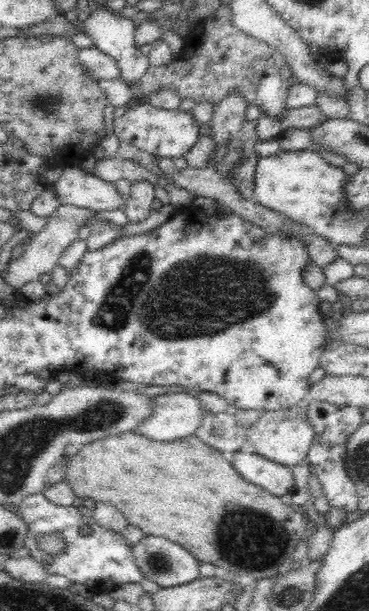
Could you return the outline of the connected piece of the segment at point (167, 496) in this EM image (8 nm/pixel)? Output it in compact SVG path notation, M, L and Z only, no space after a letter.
M135 431L107 435L106 437L78 447L78 451L74 455L67 455L66 465L64 467L64 481L73 489L76 497L78 496L82 499L91 498L91 500L95 500L95 502L104 502L105 504L115 506L115 508L119 508L119 512L125 516L128 525L141 528L145 535L165 536L167 540L171 540L173 543L177 542L177 544L180 544L180 546L189 550L190 554L197 556L197 560L202 564L210 563L215 565L219 572L240 576L247 578L247 580L267 578L267 576L277 578L279 576L279 566L282 564L285 565L292 560L293 553L297 549L298 543L306 540L311 527L305 515L293 511L293 509L291 509L289 505L285 505L278 496L275 496L270 492L267 492L264 488L261 488L256 484L251 484L251 482L245 480L239 475L237 469L233 467L233 463L231 463L229 456L224 455L222 452L219 452L219 450L205 444L201 439L195 437L194 434L182 439L172 440L171 442L149 439L149 437L135 433Z

